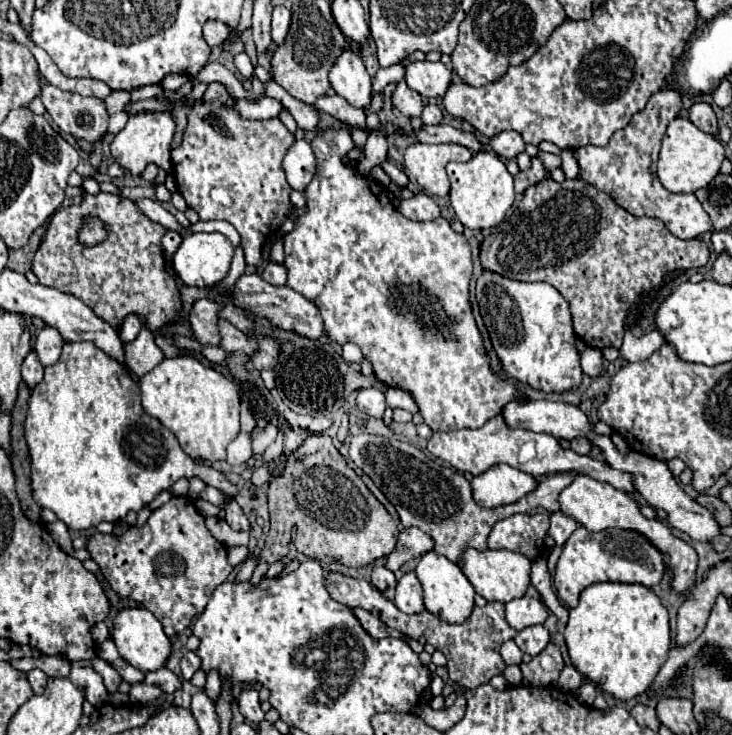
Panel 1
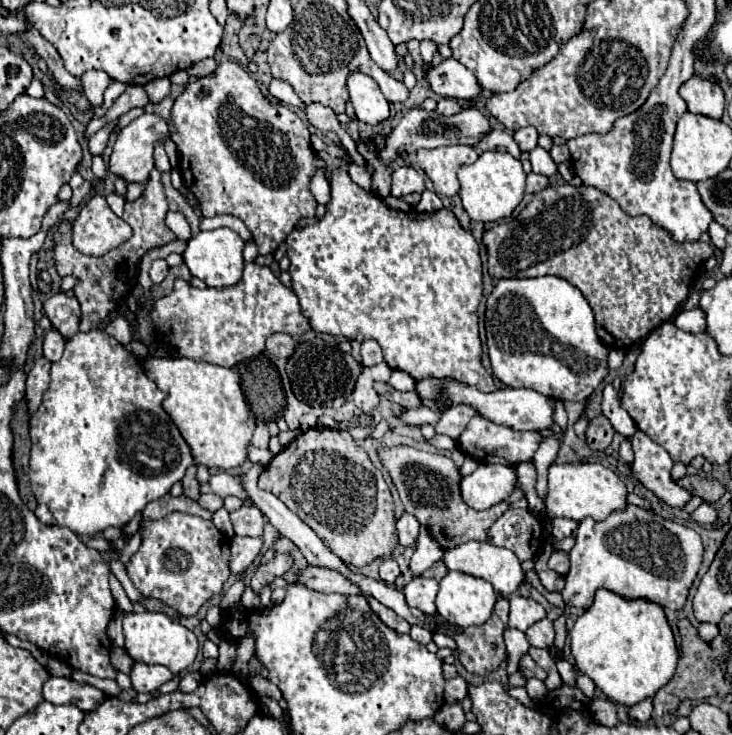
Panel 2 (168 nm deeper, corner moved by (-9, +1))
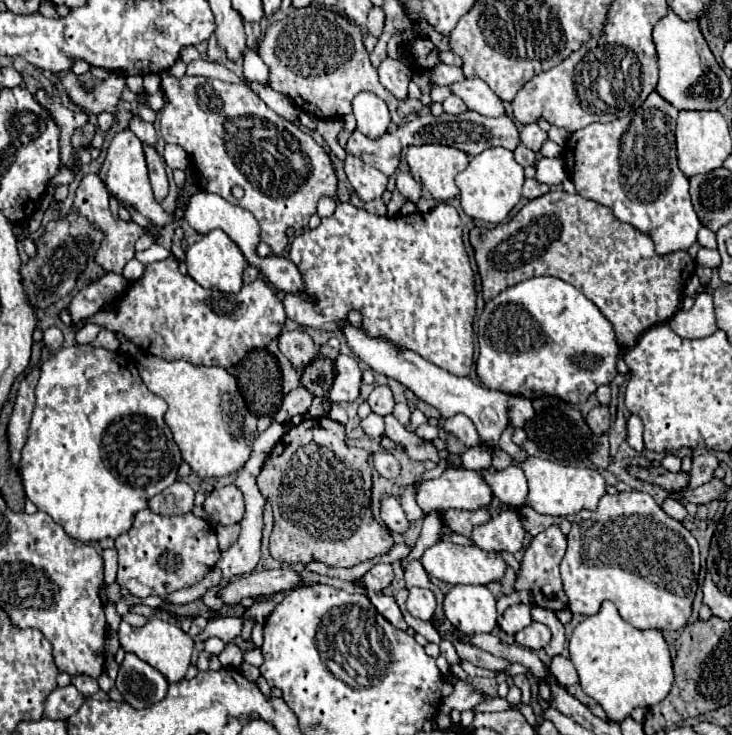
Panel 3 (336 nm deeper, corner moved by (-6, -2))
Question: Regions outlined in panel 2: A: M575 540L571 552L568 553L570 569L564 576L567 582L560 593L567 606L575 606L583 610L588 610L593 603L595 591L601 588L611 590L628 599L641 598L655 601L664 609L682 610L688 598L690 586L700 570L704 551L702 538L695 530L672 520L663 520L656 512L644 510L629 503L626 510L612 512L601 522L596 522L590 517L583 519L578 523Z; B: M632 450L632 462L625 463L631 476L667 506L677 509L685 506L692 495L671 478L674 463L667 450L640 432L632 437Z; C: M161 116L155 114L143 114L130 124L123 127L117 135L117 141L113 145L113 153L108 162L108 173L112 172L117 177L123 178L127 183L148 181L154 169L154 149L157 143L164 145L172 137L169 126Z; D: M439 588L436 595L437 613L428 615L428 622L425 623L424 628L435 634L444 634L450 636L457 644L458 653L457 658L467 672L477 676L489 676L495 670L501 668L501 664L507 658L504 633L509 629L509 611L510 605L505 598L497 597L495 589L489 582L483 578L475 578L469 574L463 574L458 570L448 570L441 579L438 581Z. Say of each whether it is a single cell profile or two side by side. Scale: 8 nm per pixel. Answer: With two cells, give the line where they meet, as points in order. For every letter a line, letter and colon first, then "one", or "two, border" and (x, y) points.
A: one
B: one
C: one
D: two, border (497, 598), (494, 601), (490, 616), (479, 625), (461, 626), (437, 613)

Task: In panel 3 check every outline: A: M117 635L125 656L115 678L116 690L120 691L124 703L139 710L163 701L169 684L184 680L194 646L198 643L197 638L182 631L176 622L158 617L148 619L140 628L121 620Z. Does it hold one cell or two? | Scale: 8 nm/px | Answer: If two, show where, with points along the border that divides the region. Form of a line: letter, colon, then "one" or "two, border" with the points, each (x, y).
A: two, border (125, 653), (133, 652), (145, 660), (169, 683)

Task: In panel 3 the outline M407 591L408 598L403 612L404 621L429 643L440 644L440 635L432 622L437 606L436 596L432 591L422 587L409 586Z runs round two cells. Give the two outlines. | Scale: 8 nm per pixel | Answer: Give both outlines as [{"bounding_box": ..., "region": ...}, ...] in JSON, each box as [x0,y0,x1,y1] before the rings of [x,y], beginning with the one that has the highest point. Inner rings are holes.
[{"bounding_box":[405,586,437,622],"region":[[[409,586],[407,591],[408,598],[405,610],[408,610],[408,614],[417,619],[423,619],[426,622],[432,621],[437,606],[436,596],[433,595],[433,592],[414,586]]]},{"bounding_box":[403,610,440,644],"region":[[[408,610],[403,612],[403,616],[406,624],[412,627],[416,633],[419,633],[419,635],[427,639],[429,643],[440,644],[440,635],[438,634],[438,630],[436,630],[435,624],[433,624],[431,620],[426,622],[423,619],[412,617],[412,615],[408,614]]]}]

